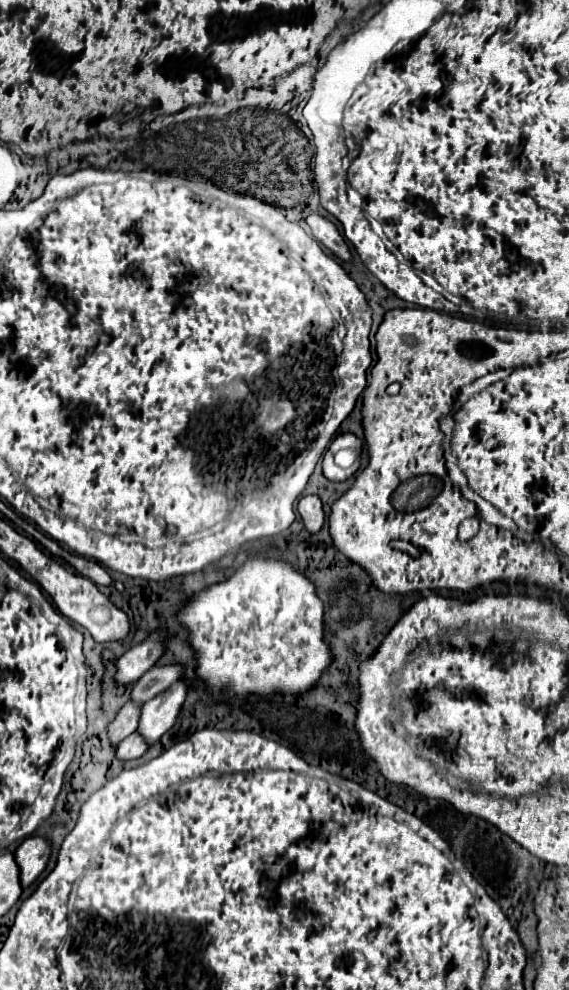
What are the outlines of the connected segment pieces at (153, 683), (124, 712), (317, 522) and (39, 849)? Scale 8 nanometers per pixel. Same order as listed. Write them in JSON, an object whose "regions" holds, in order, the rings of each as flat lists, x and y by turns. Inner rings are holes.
{"regions":[[[167,665,167,667,153,667,149,669,131,689,131,701,147,703,161,691,165,691,173,681,181,677,181,665]],[[131,701,121,707,117,717,107,725,107,735,111,745,119,745,127,735,135,733,139,723,139,713,141,713,141,705,135,705]],[[305,495,299,499,299,505,297,505,297,511,303,519,303,525,307,531,311,533,317,533,321,527,323,527,323,521,325,521,325,515,323,515,323,509,321,509,321,501,317,495]],[[27,837,15,851,15,863,19,865,19,879,23,889,27,889,45,869,49,855,51,855,51,845,43,837]]]}

